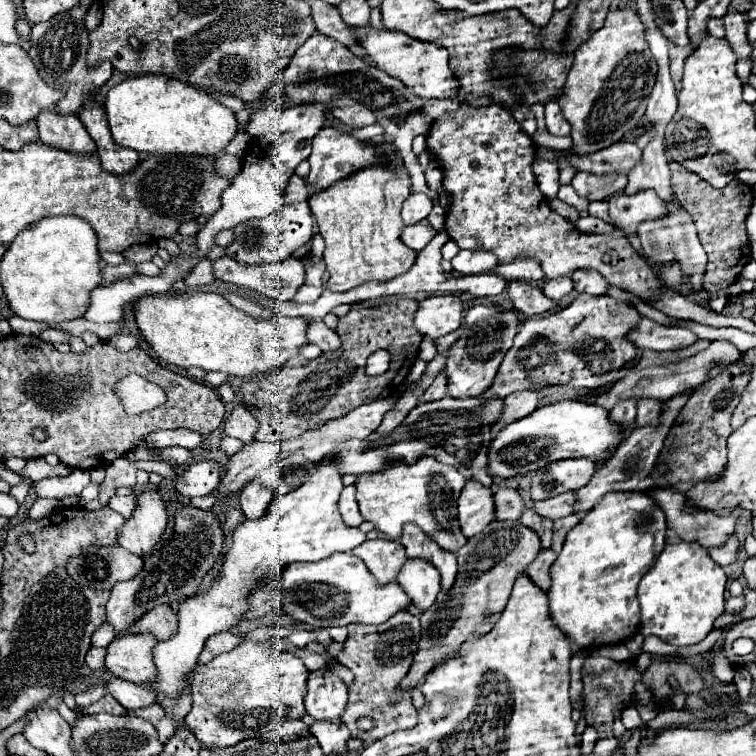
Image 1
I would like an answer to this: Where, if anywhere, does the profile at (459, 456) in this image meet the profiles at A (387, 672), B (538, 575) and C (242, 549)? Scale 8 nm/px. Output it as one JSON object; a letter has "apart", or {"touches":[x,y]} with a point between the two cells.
{"A":"apart","B":"apart","C":{"touches":[337,462]}}

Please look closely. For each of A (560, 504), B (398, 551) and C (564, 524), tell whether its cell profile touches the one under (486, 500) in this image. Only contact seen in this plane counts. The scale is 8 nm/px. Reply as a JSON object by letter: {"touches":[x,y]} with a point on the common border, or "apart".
{"A":"apart","B":"apart","C":"apart"}

